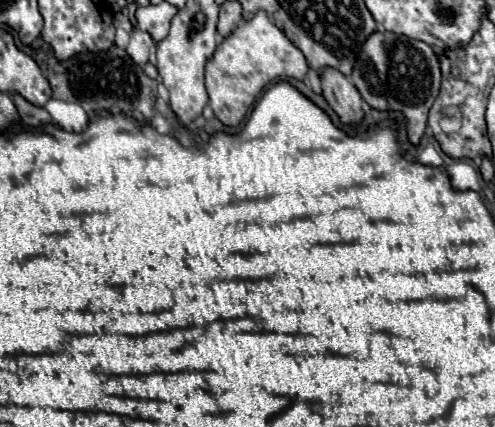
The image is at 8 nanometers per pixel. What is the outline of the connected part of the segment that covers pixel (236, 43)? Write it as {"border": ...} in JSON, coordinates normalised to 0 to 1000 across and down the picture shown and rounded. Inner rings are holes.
{"border":[[[521,28],[509,47],[485,56],[436,108],[436,122],[416,145],[412,183],[424,225],[424,248],[432,267],[457,295],[481,295],[525,215],[562,187],[598,183],[614,187],[622,169],[622,145],[614,126],[578,89],[578,80],[558,66],[533,28]]]}

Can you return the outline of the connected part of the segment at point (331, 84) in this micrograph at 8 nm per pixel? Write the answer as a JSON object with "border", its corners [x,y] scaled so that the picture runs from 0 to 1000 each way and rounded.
{"border":[[[655,159],[646,173],[651,220],[695,290],[723,290],[735,272],[731,225],[719,201],[683,164]]]}

